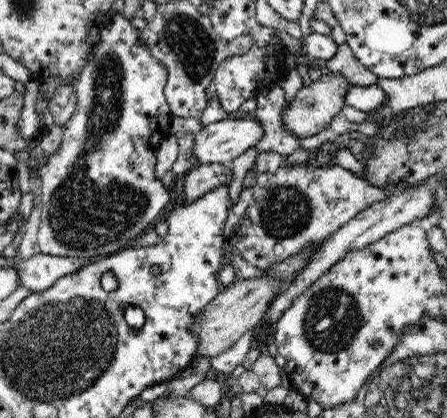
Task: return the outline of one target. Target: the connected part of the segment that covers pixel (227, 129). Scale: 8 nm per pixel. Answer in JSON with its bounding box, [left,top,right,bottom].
[189,115,262,166]

